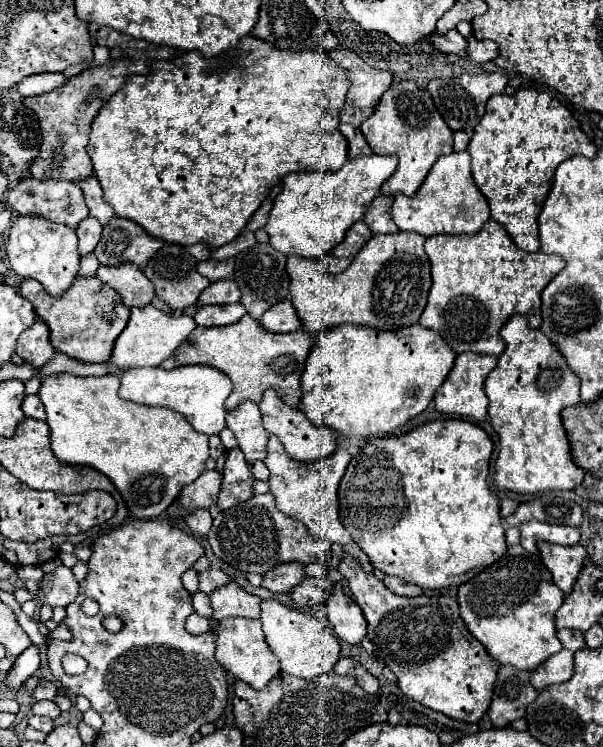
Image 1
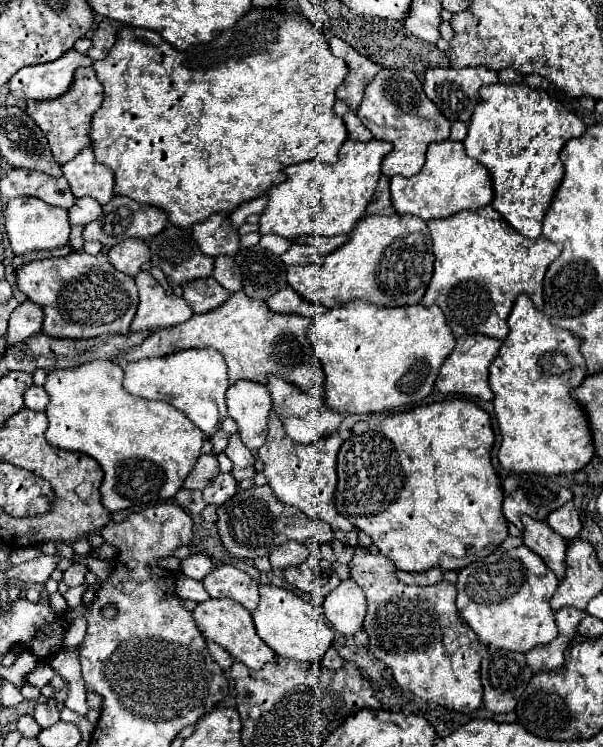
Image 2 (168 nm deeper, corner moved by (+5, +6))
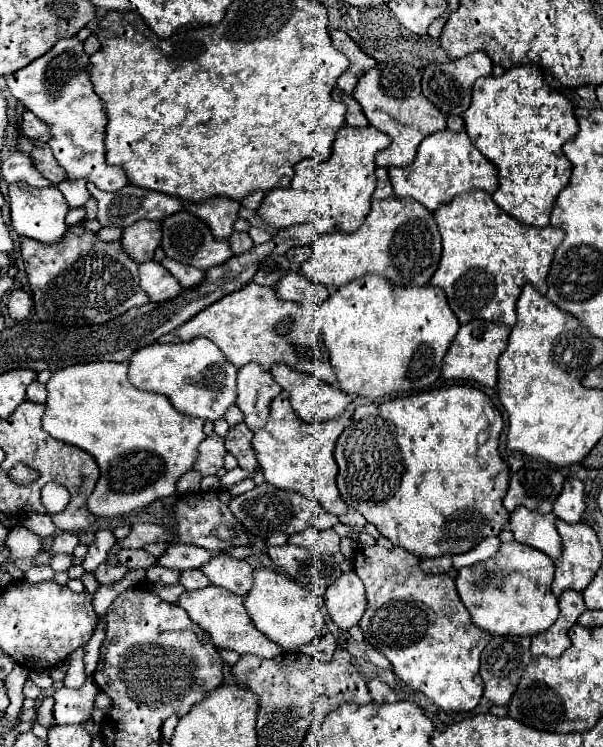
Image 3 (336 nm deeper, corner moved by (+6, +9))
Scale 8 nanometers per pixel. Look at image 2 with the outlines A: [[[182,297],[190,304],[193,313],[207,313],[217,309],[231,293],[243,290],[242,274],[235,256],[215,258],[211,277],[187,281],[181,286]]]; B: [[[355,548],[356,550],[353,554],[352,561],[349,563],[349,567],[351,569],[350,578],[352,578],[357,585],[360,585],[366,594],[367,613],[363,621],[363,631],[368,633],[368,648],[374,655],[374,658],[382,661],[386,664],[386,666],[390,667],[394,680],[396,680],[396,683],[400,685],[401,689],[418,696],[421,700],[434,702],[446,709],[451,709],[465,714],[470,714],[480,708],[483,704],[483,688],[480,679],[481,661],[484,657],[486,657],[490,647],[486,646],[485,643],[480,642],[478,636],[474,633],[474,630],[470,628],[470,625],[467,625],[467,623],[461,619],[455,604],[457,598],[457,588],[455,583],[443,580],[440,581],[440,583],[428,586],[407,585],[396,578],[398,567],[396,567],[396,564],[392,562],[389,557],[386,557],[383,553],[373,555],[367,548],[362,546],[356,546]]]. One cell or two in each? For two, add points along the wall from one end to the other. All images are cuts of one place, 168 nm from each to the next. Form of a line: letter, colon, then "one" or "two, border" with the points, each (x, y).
A: two, border (211, 275), (220, 284), (230, 293)
B: one

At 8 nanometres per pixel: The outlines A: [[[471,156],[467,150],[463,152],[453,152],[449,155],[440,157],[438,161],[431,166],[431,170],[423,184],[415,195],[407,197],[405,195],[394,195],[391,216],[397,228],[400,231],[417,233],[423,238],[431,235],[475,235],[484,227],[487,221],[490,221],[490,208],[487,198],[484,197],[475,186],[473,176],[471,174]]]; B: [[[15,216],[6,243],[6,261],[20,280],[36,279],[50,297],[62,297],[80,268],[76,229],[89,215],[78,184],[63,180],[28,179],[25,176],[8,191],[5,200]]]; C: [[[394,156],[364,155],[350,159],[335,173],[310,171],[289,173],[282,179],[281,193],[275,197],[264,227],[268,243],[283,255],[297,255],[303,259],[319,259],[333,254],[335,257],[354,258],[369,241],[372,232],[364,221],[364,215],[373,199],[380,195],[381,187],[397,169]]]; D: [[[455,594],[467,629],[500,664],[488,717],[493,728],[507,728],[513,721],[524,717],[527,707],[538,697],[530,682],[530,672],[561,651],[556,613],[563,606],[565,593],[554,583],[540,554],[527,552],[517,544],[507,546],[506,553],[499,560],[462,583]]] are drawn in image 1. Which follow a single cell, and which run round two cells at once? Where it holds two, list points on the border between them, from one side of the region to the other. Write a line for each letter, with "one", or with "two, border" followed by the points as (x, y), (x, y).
A: one
B: two, border (15, 215), (41, 216), (75, 230)
C: two, border (363, 218), (359, 219), (346, 232), (342, 241), (332, 249), (332, 253)
D: two, border (500, 666), (510, 664), (529, 672)

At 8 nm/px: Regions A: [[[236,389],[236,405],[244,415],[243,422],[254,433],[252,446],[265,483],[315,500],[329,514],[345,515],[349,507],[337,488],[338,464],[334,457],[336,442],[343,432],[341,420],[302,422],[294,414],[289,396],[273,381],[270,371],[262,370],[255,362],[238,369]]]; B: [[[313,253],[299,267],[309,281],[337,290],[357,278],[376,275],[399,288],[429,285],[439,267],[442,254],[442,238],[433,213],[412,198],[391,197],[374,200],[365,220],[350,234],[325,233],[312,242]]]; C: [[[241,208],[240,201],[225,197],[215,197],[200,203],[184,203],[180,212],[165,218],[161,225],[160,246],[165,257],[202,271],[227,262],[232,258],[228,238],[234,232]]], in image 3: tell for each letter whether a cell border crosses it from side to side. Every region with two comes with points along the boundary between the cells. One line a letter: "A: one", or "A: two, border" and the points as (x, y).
A: two, border (281, 390), (270, 402), (270, 414), (267, 421), (257, 431), (253, 432)
B: one
C: two, border (184, 208), (198, 217), (213, 237), (227, 239)

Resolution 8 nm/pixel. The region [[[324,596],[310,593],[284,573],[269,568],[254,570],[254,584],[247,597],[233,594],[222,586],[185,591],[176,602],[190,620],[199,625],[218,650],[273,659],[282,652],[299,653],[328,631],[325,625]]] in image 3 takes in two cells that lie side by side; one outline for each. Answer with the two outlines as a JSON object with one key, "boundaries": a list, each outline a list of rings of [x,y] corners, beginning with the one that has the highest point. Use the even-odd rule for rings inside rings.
{"boundaries":[[[[269,568],[254,570],[254,584],[244,601],[255,628],[278,644],[282,652],[299,653],[328,631],[325,625],[324,596],[310,593],[306,587],[298,586],[284,573]]],[[[210,585],[203,589],[185,591],[176,602],[190,620],[199,625],[218,650],[233,651],[240,655],[254,655],[262,659],[273,659],[282,654],[281,647],[265,637],[255,628],[245,608],[244,597],[233,594],[222,586]]]]}

